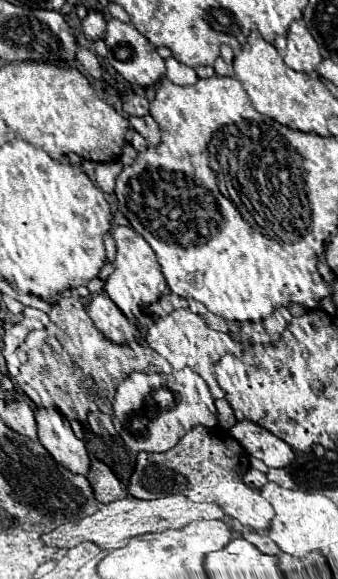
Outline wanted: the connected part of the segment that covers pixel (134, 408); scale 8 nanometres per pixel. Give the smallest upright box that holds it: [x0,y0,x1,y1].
[113,369,218,453]

